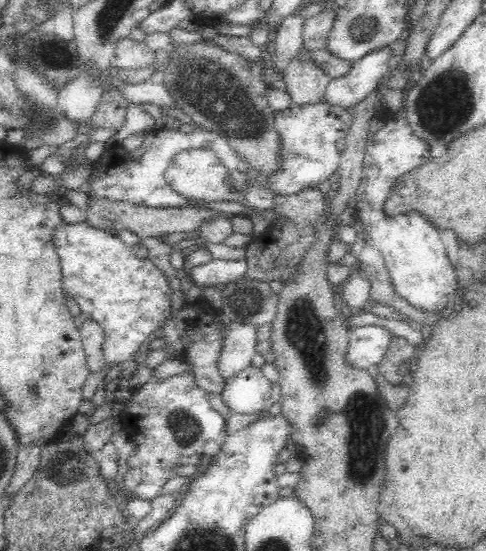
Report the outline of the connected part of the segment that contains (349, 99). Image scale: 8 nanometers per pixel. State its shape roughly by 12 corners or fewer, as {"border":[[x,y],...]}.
{"border":[[389,47],[353,62],[325,85],[320,103],[351,111],[388,75]]}

